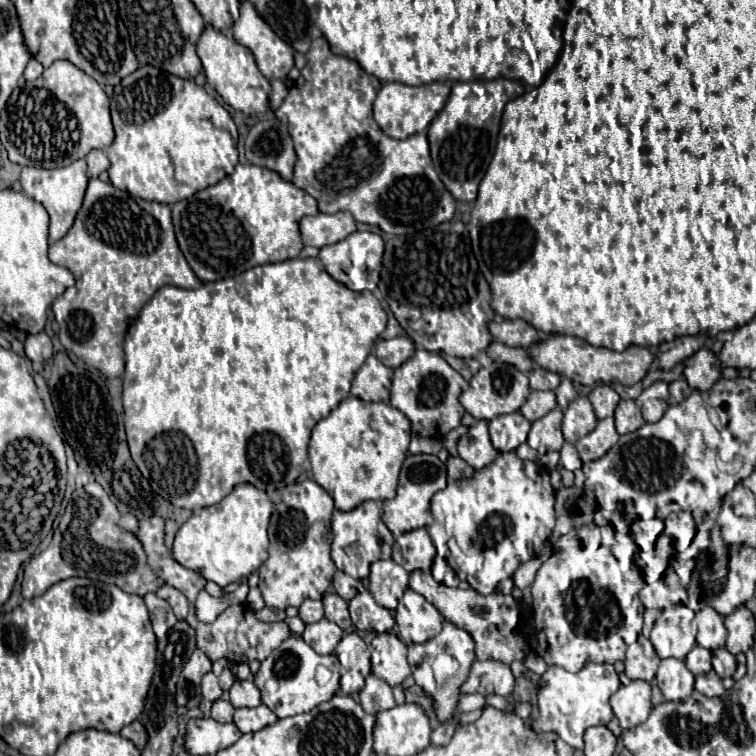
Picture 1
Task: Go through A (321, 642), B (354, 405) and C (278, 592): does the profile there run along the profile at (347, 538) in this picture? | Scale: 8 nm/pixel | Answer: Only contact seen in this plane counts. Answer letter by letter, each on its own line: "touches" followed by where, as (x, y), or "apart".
A: apart
B: touches (358, 506)
C: touches (331, 541)

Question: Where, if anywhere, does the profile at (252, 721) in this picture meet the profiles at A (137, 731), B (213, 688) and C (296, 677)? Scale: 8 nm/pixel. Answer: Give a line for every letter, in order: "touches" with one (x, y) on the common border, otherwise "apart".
A: apart
B: apart
C: touches (271, 710)

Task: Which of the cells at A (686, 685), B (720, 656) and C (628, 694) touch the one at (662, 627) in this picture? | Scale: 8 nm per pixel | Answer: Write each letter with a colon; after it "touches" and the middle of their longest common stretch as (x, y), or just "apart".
A: touches (673, 658)
B: apart
C: apart

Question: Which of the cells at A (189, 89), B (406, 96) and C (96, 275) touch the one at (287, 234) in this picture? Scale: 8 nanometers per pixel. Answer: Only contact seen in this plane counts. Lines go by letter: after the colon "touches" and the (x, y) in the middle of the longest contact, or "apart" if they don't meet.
A: touches (203, 189)
B: apart
C: touches (179, 248)

